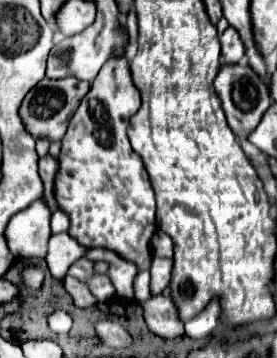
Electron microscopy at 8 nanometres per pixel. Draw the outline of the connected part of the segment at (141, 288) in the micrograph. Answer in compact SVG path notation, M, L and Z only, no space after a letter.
M139 272L135 276L133 290L135 290L135 298L139 302L145 302L147 298L151 298L151 294L149 294L149 272Z

